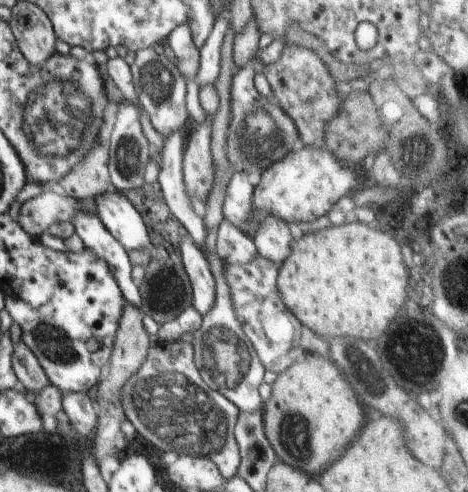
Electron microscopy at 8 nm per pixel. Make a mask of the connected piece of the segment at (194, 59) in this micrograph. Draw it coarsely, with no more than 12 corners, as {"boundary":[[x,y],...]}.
{"boundary":[[177,26],[167,42],[187,84],[196,78],[200,52],[191,28]]}

